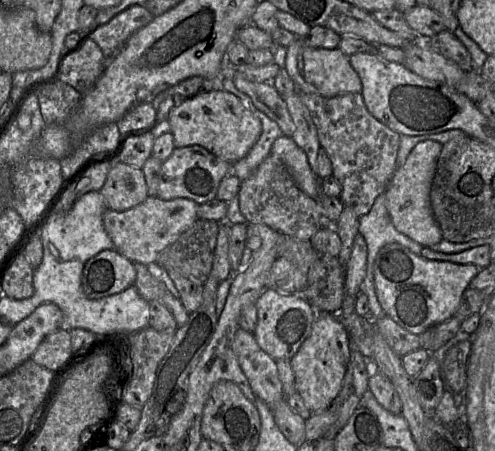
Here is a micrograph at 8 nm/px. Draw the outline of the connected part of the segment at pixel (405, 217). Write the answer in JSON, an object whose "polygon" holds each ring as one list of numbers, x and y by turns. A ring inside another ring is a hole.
{"polygon":[[432,140,419,142,408,155,404,165,395,170,385,190,386,208,396,230,430,248,443,240,430,202,431,185,442,147,443,144]]}

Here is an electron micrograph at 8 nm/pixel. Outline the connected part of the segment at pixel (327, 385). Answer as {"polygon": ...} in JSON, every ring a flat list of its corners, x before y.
{"polygon":[[317,313,309,337,290,360,295,374,296,392,312,413,328,409,338,396,351,359,351,352,349,334,336,315]]}

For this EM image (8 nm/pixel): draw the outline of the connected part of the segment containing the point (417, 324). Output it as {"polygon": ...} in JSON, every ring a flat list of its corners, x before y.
{"polygon":[[398,243,380,249,374,262,377,298,386,316,417,336,429,328,451,319,464,292,479,273,473,264,455,264,428,260]]}

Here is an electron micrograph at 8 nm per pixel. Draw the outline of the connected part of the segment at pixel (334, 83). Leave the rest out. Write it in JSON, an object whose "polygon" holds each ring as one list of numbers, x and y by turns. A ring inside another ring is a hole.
{"polygon":[[304,38,287,47,284,68,296,84,298,90,321,97,335,97,348,93,361,93,362,83,352,68,349,57,338,48,319,49,307,46]]}

